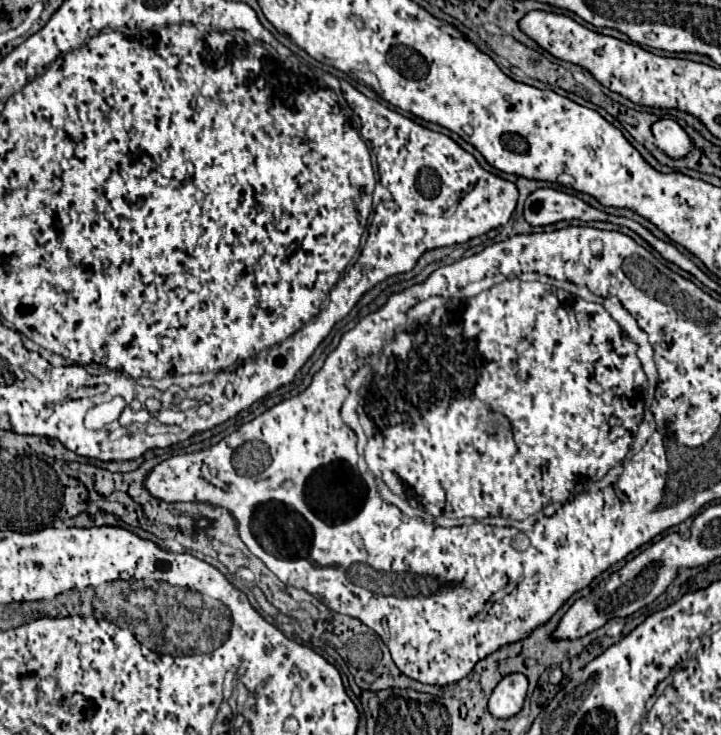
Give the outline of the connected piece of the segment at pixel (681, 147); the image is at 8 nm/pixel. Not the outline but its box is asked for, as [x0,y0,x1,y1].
[651,119,693,159]

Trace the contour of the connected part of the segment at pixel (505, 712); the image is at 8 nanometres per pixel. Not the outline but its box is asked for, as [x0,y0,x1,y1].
[489,673,527,719]

